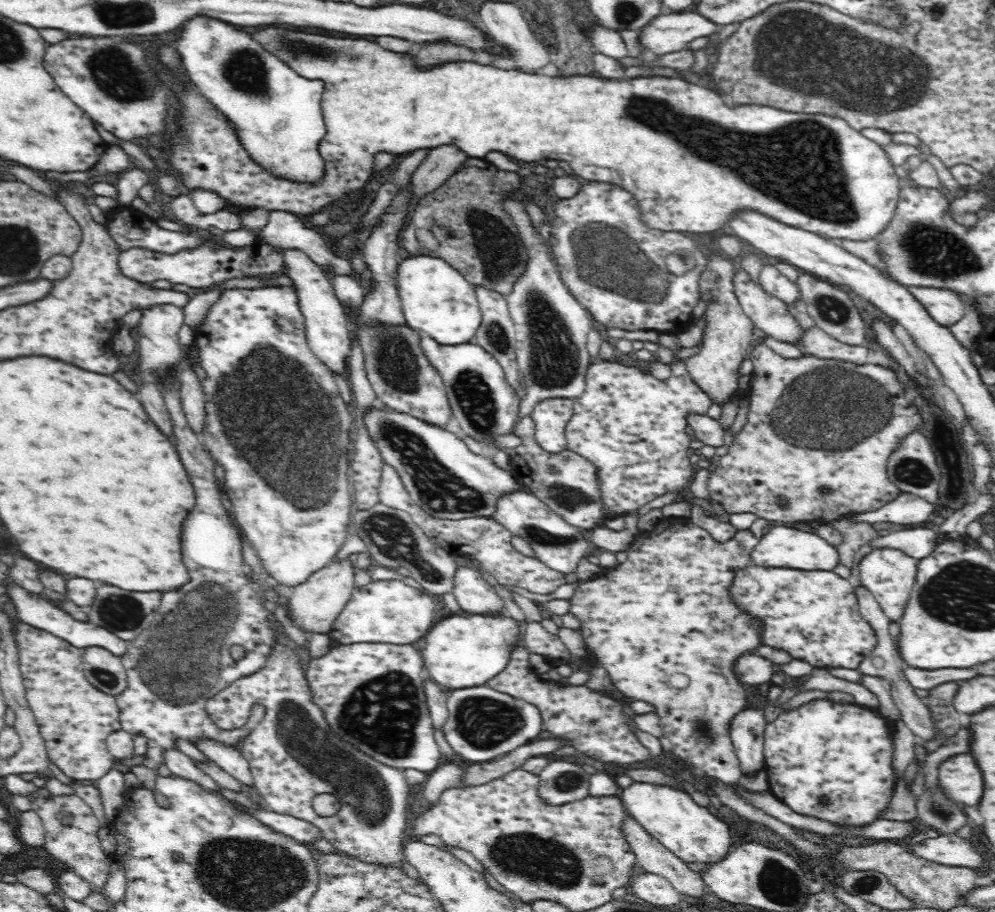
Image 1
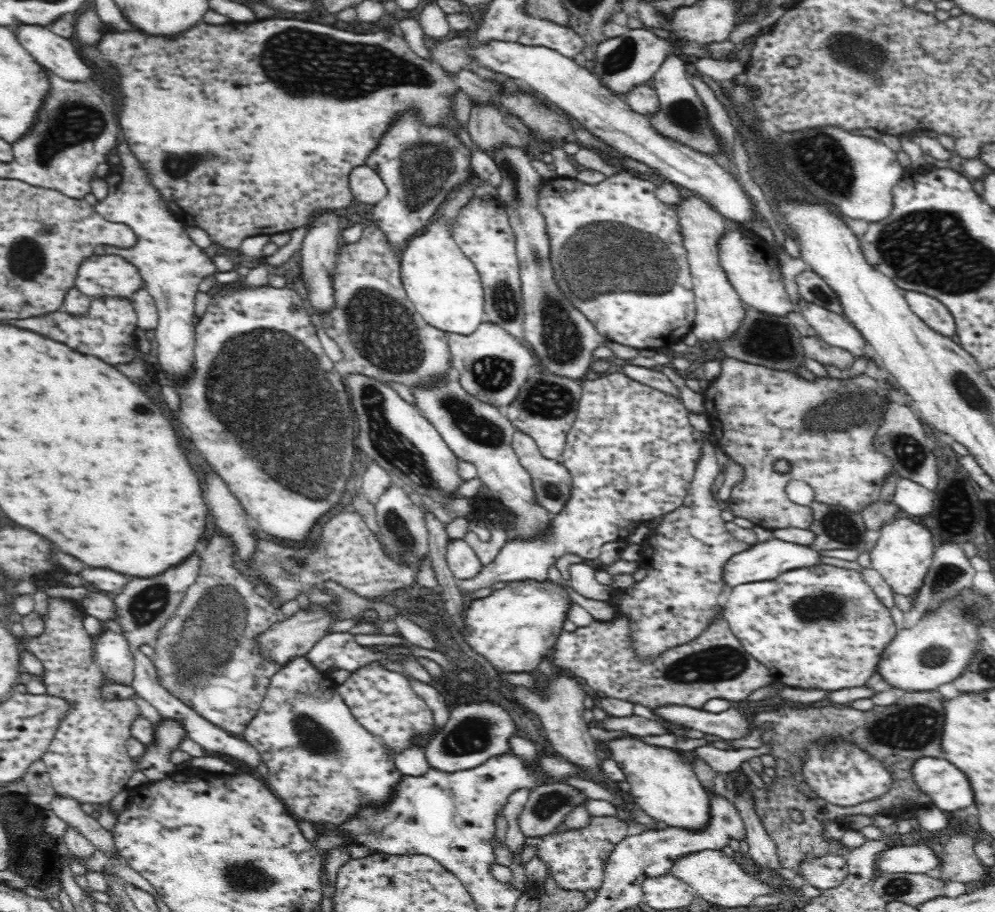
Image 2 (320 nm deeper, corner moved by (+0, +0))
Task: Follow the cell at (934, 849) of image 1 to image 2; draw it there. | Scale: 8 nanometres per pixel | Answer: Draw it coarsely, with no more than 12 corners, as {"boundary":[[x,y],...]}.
{"boundary":[[928,846],[880,852],[881,874],[926,874],[939,866]]}

